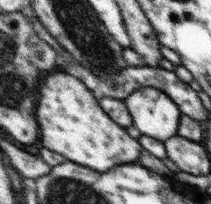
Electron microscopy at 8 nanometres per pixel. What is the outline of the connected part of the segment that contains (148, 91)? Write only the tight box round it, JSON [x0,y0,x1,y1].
[125,86,182,140]

